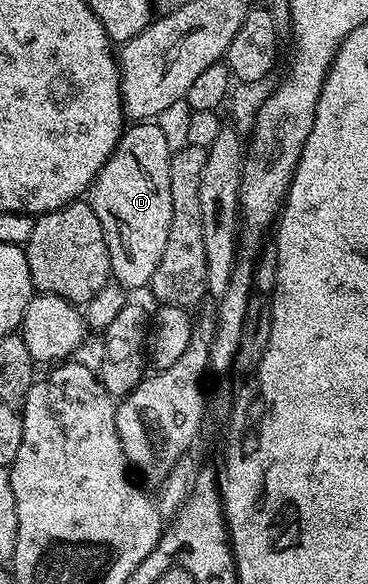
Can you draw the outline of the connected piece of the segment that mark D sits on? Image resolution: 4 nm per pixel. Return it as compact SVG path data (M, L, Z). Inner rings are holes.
M134 122L122 131L117 148L110 153L109 160L101 166L87 192L87 201L95 209L95 217L99 217L99 225L103 225L103 237L109 250L109 269L112 278L126 289L148 288L155 273L155 265L159 265L159 257L163 257L163 249L167 249L167 233L171 230L170 158L171 152L159 123Z

